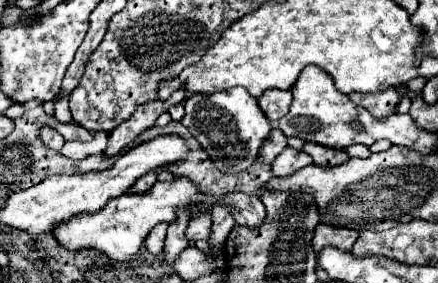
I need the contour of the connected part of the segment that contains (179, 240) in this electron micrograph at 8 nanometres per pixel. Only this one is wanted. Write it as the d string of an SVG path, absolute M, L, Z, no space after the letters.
M179 215L179 219L175 219L175 223L169 223L169 229L167 229L167 239L165 239L165 263L169 267L173 267L173 261L177 259L177 255L187 249L189 241L185 237L185 229L187 229L187 215Z

